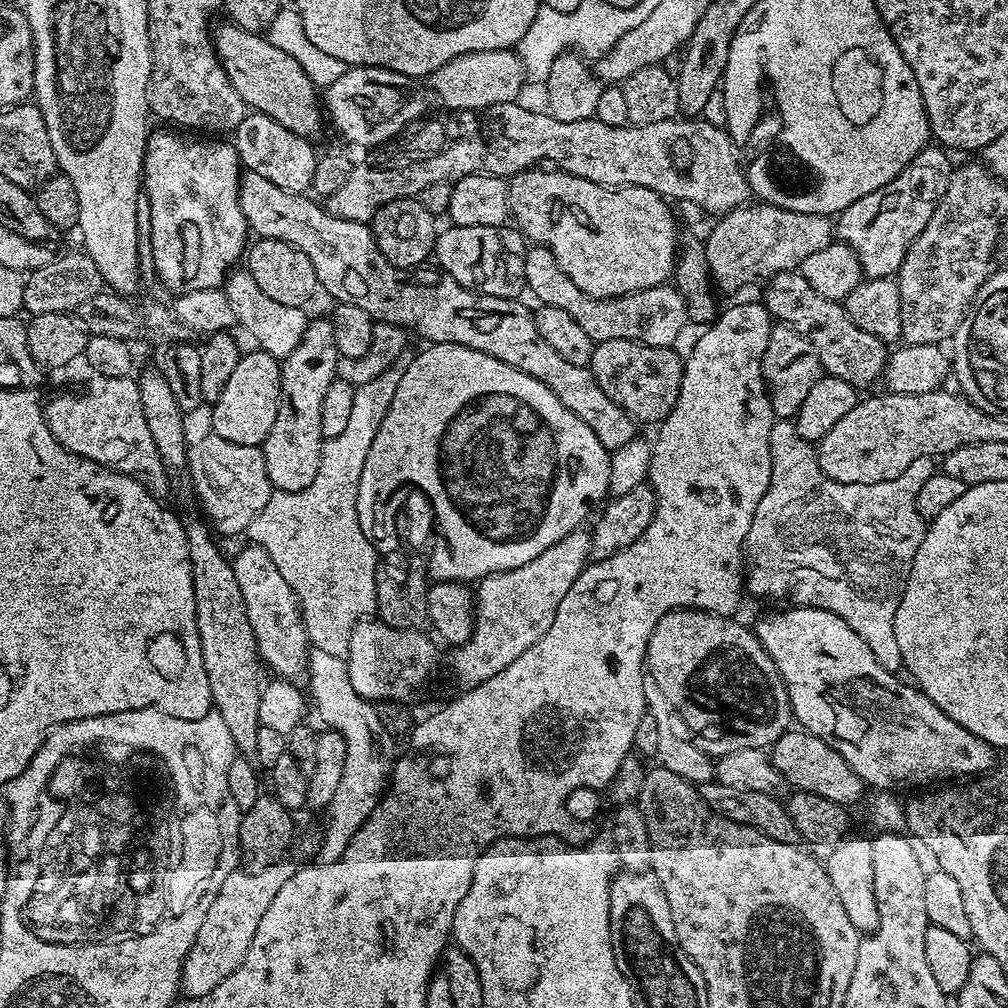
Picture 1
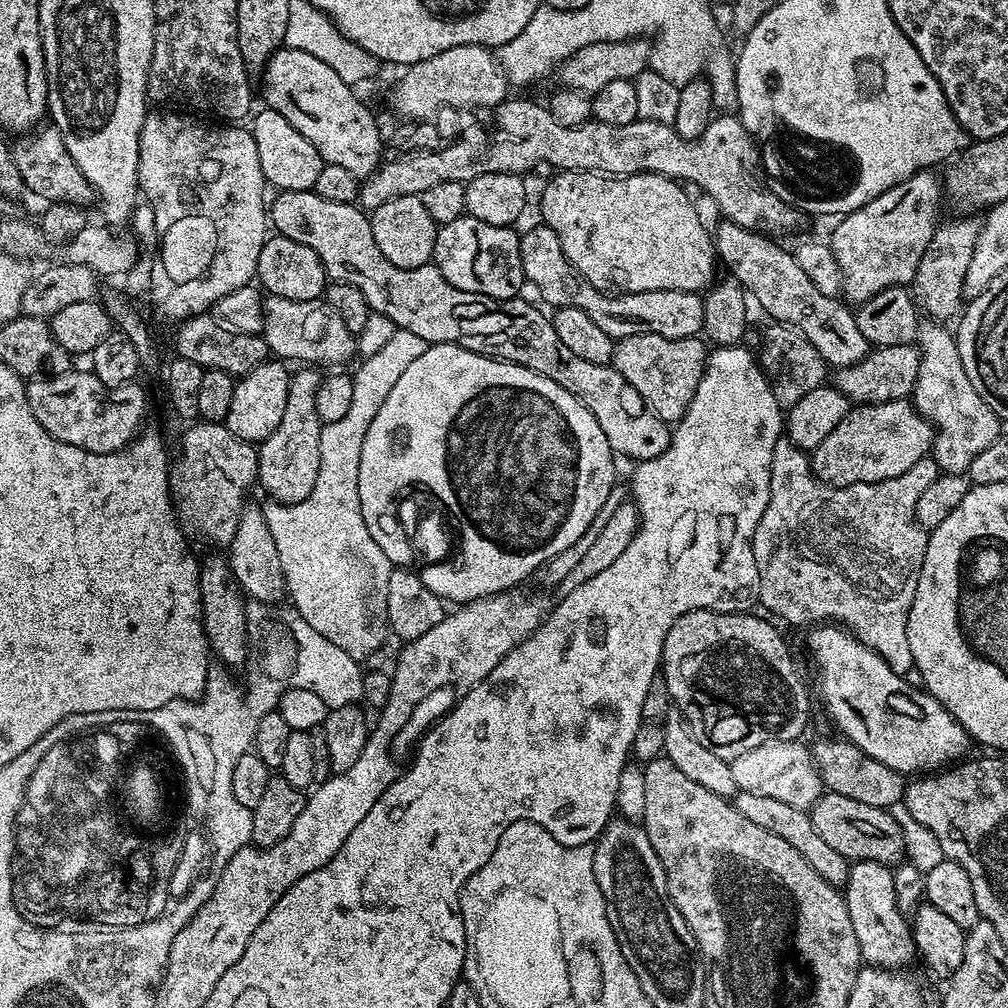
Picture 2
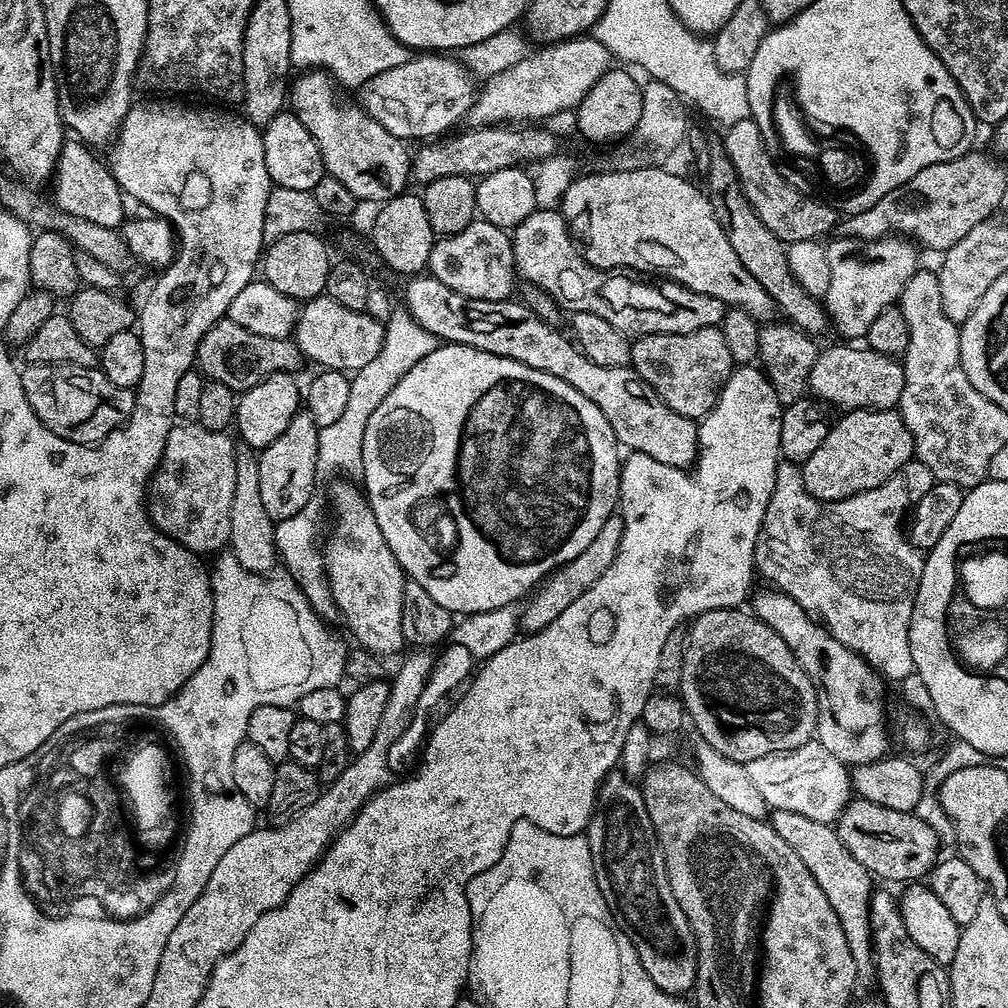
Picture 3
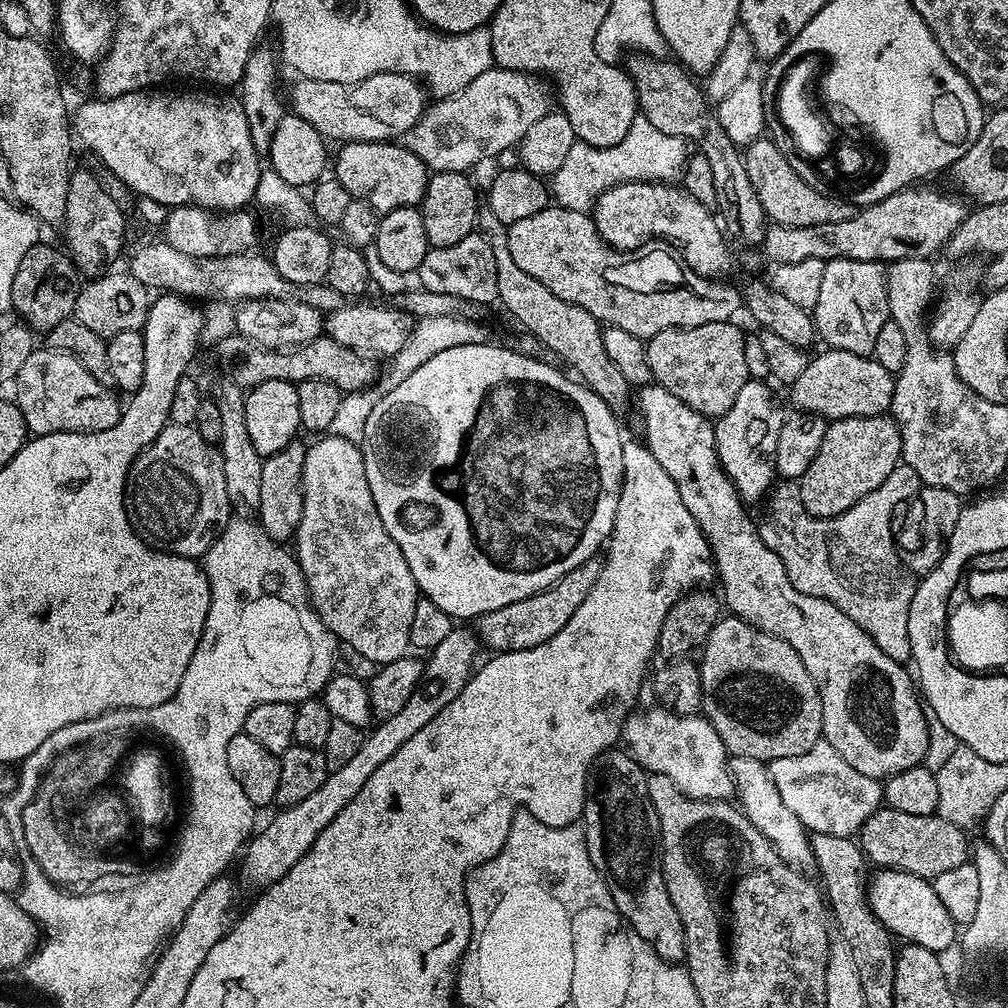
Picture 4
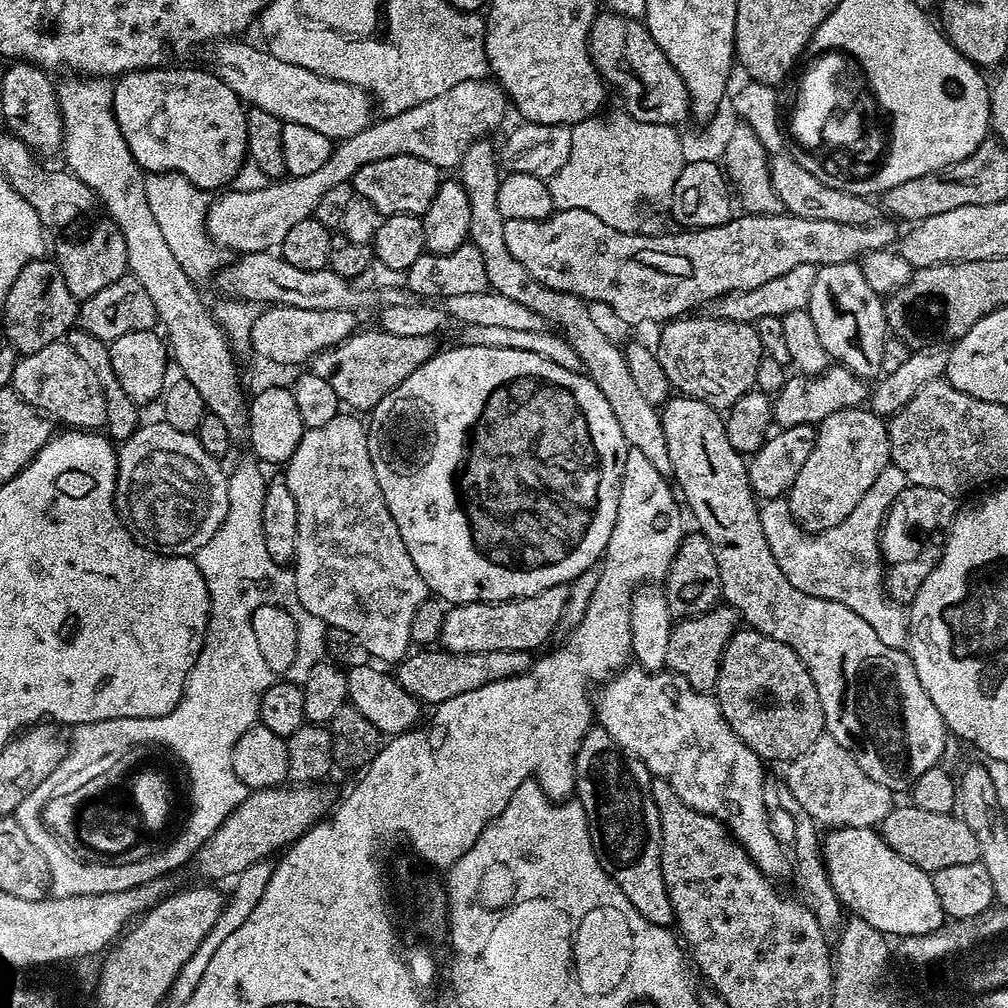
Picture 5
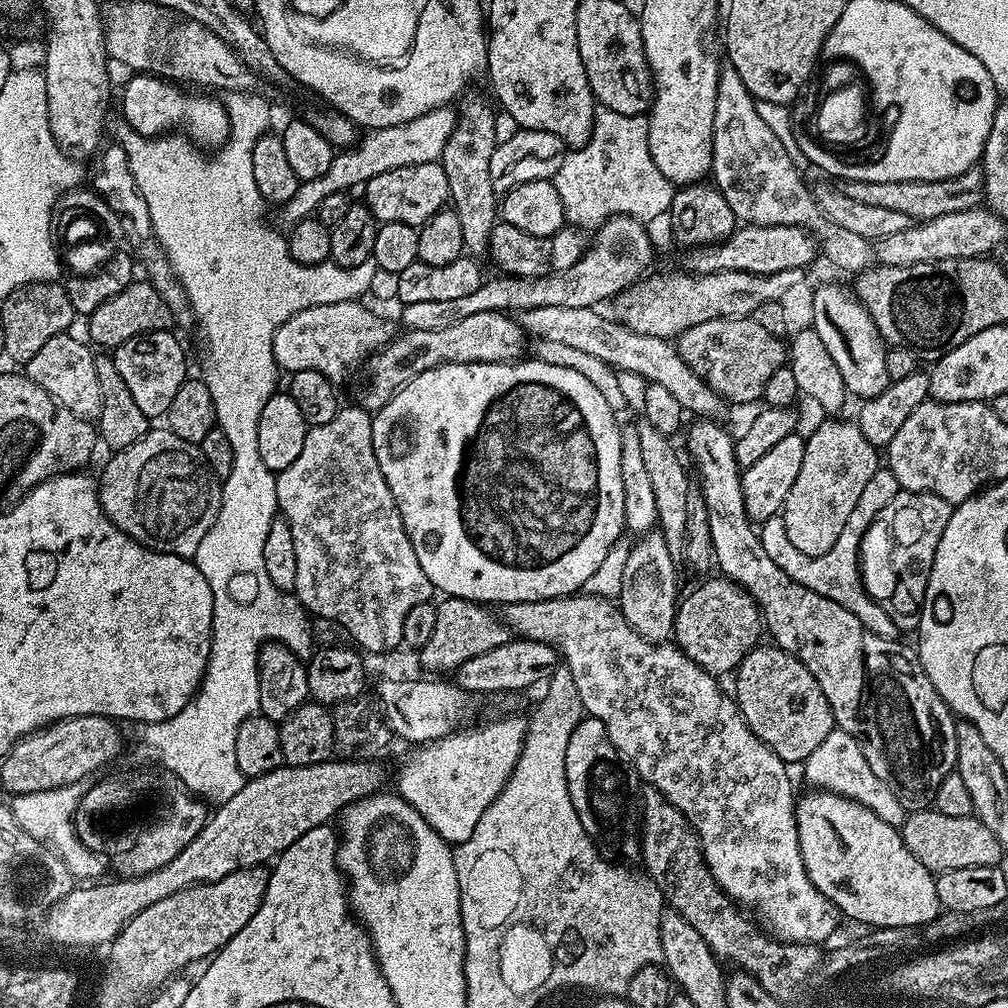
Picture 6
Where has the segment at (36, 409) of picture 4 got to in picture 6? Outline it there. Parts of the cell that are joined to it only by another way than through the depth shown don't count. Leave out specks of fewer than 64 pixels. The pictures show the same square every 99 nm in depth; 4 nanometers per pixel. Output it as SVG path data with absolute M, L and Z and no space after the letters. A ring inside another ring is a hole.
M63 332L50 338L50 342L46 342L46 346L42 346L42 350L38 350L38 354L34 354L34 358L23 365L22 372L38 386L42 386L42 390L46 390L46 394L50 394L50 398L66 410L85 418L96 418L104 406L98 386L97 353L83 339L80 341L72 335Z

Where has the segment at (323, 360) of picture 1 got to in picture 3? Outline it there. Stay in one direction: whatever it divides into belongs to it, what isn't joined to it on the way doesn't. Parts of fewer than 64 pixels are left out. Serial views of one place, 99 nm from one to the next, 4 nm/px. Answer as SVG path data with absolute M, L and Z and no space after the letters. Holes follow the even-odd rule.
M301 410L290 418L290 426L282 430L282 435L274 438L270 446L259 449L258 452L258 479L262 493L262 503L266 506L266 514L270 514L273 522L294 518L302 509L314 498L312 492L316 488L316 476L318 477L318 434L320 429L317 428L314 418L307 410Z

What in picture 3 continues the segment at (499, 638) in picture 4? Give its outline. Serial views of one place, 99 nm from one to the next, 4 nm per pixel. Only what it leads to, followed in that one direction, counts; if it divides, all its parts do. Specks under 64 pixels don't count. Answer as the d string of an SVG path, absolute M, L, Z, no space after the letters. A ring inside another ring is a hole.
M613 514L608 518L602 524L601 530L598 530L594 542L590 542L590 546L586 546L586 550L582 550L582 554L578 554L578 558L557 568L527 597L526 603L520 610L519 627L528 634L542 631L546 626L550 626L550 622L554 622L554 618L558 618L558 614L566 611L566 606L570 606L570 602L574 602L574 598L578 598L578 594L590 590L590 586L594 586L594 582L598 582L598 578L606 572L611 562L614 562L614 555L621 544L623 529L624 523L618 514Z

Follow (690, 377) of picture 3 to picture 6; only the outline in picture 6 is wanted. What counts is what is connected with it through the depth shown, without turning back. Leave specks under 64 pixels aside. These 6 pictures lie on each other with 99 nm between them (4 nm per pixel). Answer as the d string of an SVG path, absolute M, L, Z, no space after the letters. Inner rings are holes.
M746 316L698 322L698 326L690 326L690 330L679 336L675 346L686 366L690 366L690 370L694 370L694 374L705 380L729 405L759 401L771 375L788 360L785 341Z

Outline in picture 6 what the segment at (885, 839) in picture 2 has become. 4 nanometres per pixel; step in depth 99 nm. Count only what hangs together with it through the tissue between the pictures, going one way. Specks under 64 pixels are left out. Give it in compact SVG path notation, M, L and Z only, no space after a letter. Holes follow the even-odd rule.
M935 810L909 812L899 825L900 836L904 840L906 850L922 862L933 874L946 870L966 870L966 866L997 867L1001 863L1002 849L998 838L986 830L986 826L975 815L962 818L950 818Z

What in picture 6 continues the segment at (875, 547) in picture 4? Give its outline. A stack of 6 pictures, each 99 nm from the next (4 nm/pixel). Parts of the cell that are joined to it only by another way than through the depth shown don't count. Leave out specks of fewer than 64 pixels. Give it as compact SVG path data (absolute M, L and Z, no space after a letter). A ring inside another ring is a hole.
M881 466L870 477L870 482L866 482L862 494L858 497L858 506L854 506L854 511L850 513L846 527L842 529L842 534L838 534L838 542L834 542L831 550L821 556L802 554L802 550L798 550L790 543L790 538L786 538L783 515L770 517L763 521L758 528L766 555L783 572L790 574L790 578L794 578L794 582L802 582L802 586L806 586L806 590L814 590L814 594L822 594L822 598L830 598L830 602L838 602L838 606L842 606L842 610L850 610L850 614L854 614L854 618L858 618L858 622L862 622L862 626L866 626L866 630L887 640L897 639L898 630L894 626L893 620L890 619L890 614L886 614L886 610L882 610L882 606L878 606L878 602L874 602L874 598L870 598L870 594L866 590L864 580L860 576L860 543L866 530L874 522L874 518L879 512L886 510L886 506L890 506L890 502L894 502L894 498L900 491L902 489L898 478L894 478L894 474L887 466Z

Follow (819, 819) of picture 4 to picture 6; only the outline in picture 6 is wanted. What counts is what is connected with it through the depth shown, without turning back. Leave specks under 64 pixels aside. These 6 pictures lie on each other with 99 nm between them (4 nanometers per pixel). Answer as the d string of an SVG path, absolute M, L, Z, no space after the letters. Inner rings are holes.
M833 727L832 732L826 734L822 746L818 746L814 754L810 754L802 761L803 768L805 778L812 783L809 785L819 786L829 792L837 792L840 796L866 806L875 816L882 818L882 822L890 822L897 826L903 824L906 813L902 802L890 790L890 786L886 786L886 782L882 782L882 778L878 778L878 774L870 770L870 762L866 762L866 754L862 754L862 746L858 746L858 742L853 736L846 734L846 730Z

